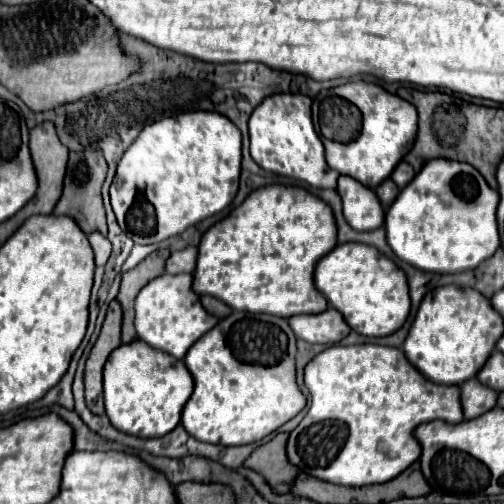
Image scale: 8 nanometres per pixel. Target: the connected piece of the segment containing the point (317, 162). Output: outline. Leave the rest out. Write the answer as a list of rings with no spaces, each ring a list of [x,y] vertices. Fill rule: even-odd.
[[[272,94],[264,98],[264,102],[254,108],[248,122],[250,154],[254,162],[268,172],[302,180],[314,188],[334,190],[340,174],[330,170],[326,164],[322,140],[318,138],[312,124],[310,104],[312,100],[304,94]]]

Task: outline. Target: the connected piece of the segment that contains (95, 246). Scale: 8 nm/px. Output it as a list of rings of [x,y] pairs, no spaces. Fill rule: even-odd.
[[[94,232],[94,234],[90,234],[88,236],[88,240],[90,240],[90,246],[92,246],[92,250],[94,250],[94,260],[96,260],[96,266],[104,266],[106,264],[106,260],[108,260],[108,256],[110,256],[110,242],[108,242],[108,238],[104,238],[102,234],[98,234],[98,232]]]

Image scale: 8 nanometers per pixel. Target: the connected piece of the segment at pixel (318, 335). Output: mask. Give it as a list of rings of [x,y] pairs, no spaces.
[[[328,308],[320,314],[292,316],[288,318],[288,324],[294,330],[296,338],[310,344],[336,344],[350,334],[350,326],[334,308]]]

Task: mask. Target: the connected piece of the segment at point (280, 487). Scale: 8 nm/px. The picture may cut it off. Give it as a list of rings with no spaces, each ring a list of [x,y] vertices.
[[[278,432],[270,442],[258,446],[252,456],[248,456],[248,460],[244,462],[246,468],[264,476],[264,480],[276,494],[290,492],[298,472],[286,458],[286,440],[288,434]]]

